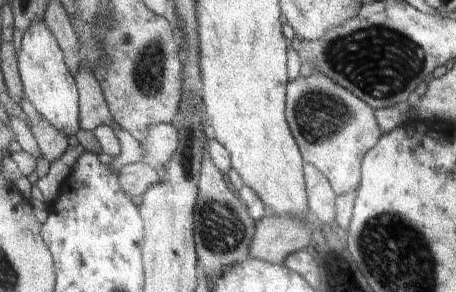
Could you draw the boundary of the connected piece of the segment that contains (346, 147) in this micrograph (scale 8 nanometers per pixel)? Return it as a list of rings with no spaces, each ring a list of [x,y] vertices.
[[[318,72],[307,77],[298,76],[288,82],[287,118],[306,163],[315,165],[330,180],[337,195],[358,189],[364,156],[379,144],[380,138],[384,135],[375,109],[343,85]]]

